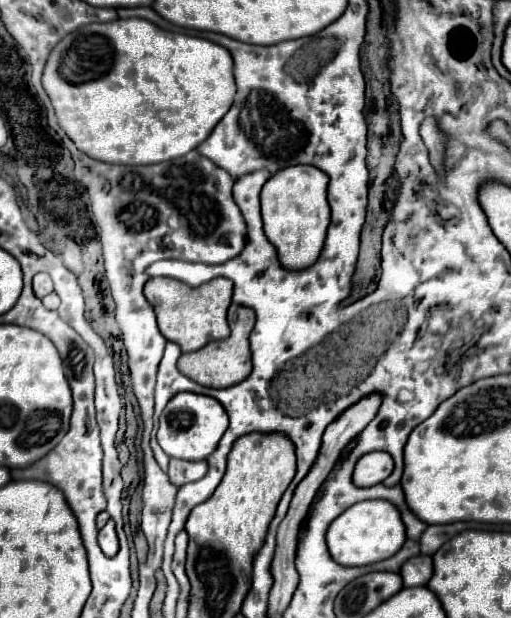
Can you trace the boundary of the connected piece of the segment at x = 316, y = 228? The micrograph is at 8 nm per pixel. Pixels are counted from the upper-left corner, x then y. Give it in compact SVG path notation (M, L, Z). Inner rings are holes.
M311 165L281 169L265 183L261 191L261 215L265 223L265 235L275 245L283 269L303 271L319 259L319 253L325 245L327 227L331 223L327 183L329 177L321 169Z

